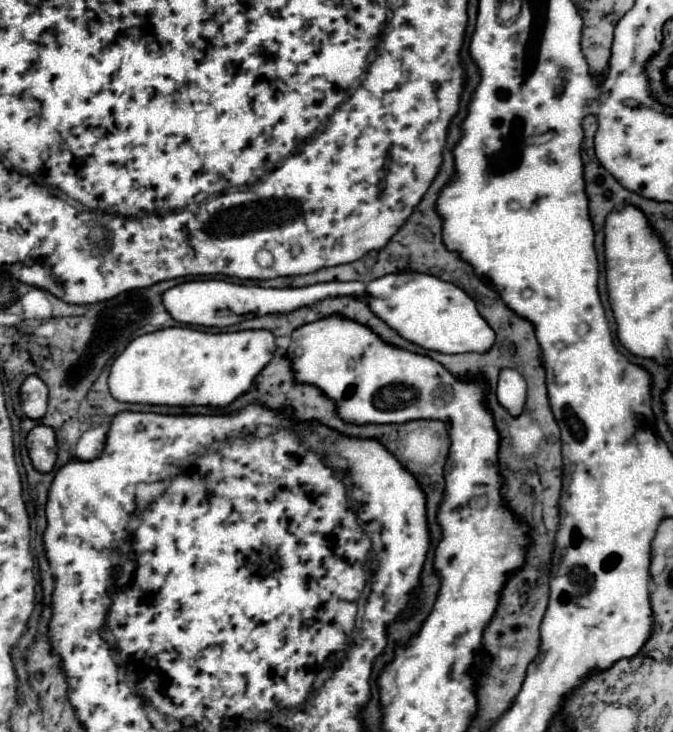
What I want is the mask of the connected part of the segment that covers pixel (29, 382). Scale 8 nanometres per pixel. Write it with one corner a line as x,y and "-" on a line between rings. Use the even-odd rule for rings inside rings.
28,376
20,388
22,410
32,420
42,420
46,414
46,398
48,388
38,376

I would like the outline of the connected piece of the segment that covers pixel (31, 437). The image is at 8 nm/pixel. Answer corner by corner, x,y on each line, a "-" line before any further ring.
44,424
34,426
26,438
26,446
28,446
30,460
38,472
46,474
54,468
58,448
56,448
54,430
50,426
44,426

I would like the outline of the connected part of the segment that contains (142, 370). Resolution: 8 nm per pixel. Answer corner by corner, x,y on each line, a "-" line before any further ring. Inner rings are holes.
187,326
162,328
128,344
112,364
108,386
116,400
130,404
226,408
248,392
274,350
276,338
268,330
210,334

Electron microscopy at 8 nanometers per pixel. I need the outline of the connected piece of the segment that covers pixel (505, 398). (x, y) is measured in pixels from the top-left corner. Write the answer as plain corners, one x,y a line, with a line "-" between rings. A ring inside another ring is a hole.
502,368
498,374
496,398
510,416
520,416
526,404
526,380
514,368

